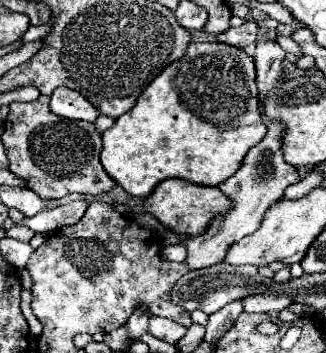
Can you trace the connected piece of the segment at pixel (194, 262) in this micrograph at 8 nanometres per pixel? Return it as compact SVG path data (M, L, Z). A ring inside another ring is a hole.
M263 118L263 122L267 126L265 138L257 146L251 148L251 152L245 156L243 164L241 164L241 168L231 178L227 178L225 182L219 184L219 190L225 196L229 196L229 200L233 200L233 208L225 214L217 214L203 234L189 236L183 240L183 246L187 248L187 264L191 270L199 270L199 268L207 268L207 266L223 262L227 250L235 242L239 242L247 234L253 234L259 228L265 210L283 198L285 188L291 184L297 184L301 180L297 168L283 160L281 136L283 136L285 128L269 118Z

